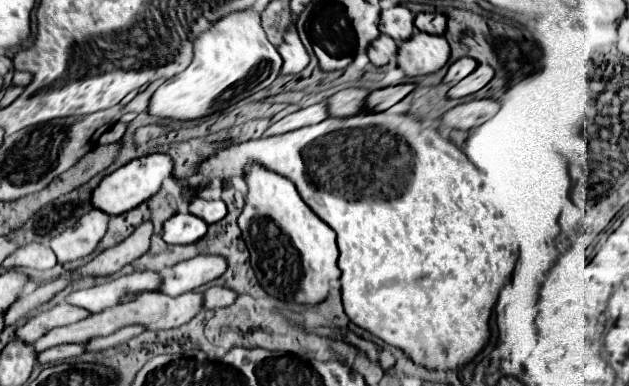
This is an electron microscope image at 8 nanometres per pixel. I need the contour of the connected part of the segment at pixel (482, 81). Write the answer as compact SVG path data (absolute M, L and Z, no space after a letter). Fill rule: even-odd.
M478 65L478 69L474 73L470 73L470 77L464 77L458 85L454 85L448 91L448 97L458 99L458 97L472 95L472 93L480 91L492 77L494 77L494 69L490 65Z

